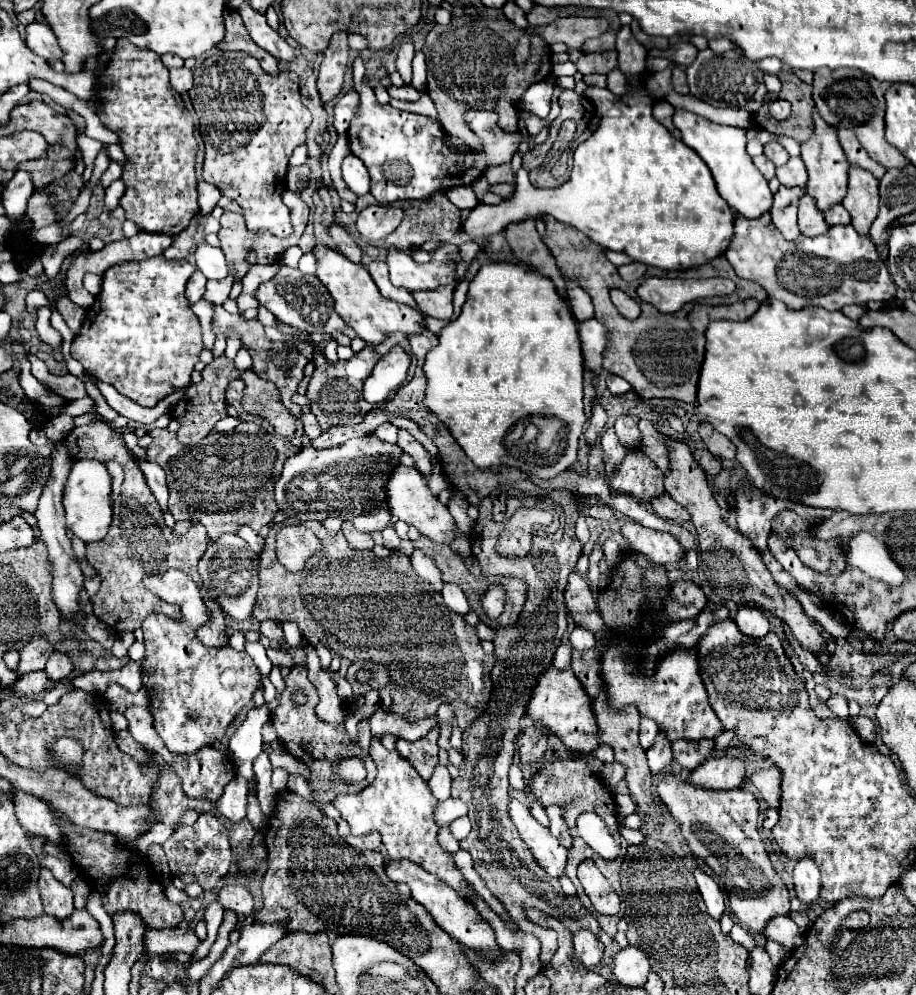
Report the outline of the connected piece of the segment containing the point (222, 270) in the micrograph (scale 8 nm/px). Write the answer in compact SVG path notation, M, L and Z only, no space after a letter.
M200 240L194 248L194 258L196 258L196 268L206 276L214 280L222 280L228 276L226 270L226 260L224 254L218 246L210 246L208 242Z

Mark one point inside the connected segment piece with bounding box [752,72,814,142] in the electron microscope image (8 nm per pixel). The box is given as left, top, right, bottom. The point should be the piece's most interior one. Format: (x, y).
(798, 125)

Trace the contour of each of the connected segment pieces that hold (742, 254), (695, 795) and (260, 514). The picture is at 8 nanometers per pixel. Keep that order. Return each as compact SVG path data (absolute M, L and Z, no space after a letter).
M770 214L756 220L738 216L734 240L726 250L726 258L740 278L758 282L770 298L782 300L796 310L822 306L834 312L848 304L866 304L870 300L888 302L896 296L894 280L890 278L886 264L878 258L874 242L868 236L858 234L852 224L832 226L830 232L816 238L800 236L798 240L788 242L772 226Z
M666 774L658 782L656 792L670 814L680 822L680 830L698 860L708 864L716 876L742 874L740 878L728 882L728 900L734 916L746 930L762 934L774 916L790 912L788 890L780 882L770 864L770 856L762 848L764 842L758 834L758 812L752 810L758 808L758 800L752 792L704 790L688 784L688 780L682 780L678 774Z
M240 422L230 432L210 432L198 446L182 446L176 440L176 434L166 428L162 430L156 428L156 430L150 430L148 434L152 436L152 442L148 446L148 460L160 464L166 472L166 484L170 488L168 510L174 514L176 520L198 518L206 526L210 540L216 542L222 534L228 534L228 532L236 534L240 526L250 526L252 530L260 530L274 518L270 514L278 512L276 506L268 506L268 494L274 490L276 478L282 474L284 460L296 454L298 446L278 436L268 438L268 432L254 422Z

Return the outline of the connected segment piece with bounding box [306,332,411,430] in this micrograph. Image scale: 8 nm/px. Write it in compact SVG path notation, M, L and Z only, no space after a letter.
M392 332L384 338L384 342L380 342L378 350L372 348L372 346L366 346L358 356L346 360L346 362L338 362L338 364L330 364L326 356L320 356L320 354L314 354L314 364L316 364L316 370L310 378L310 384L308 384L308 400L310 402L310 410L312 414L318 418L320 422L320 428L322 430L328 430L330 426L338 426L338 424L358 424L364 420L364 416L368 412L372 412L374 408L378 408L378 404L370 404L364 400L362 396L362 386L364 386L364 380L372 374L374 370L374 364L390 352L390 348L394 344L400 344L404 346L404 350L411 354L411 347L409 344L409 339L406 338L404 332Z

